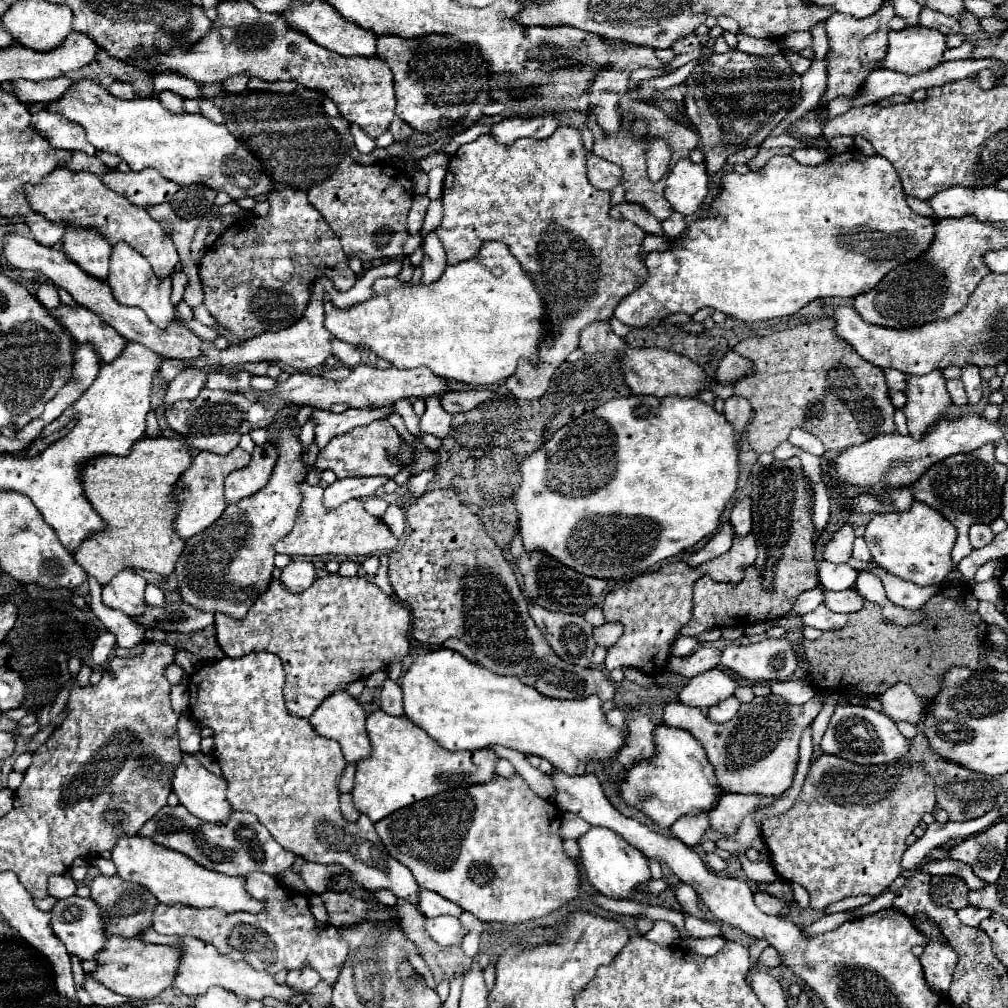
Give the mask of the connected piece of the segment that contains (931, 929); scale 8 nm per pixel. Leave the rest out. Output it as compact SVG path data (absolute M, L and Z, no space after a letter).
M918 917L912 919L912 923L916 925L918 931L924 933L924 937L928 937L930 943L924 945L924 953L920 955L920 963L924 967L926 973L926 981L928 985L938 991L938 993L946 993L952 981L952 973L956 967L956 959L958 953L954 953L954 947L950 943L942 941L942 931L938 929L936 921L922 921Z

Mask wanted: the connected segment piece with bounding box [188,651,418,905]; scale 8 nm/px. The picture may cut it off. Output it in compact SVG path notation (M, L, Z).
M266 651L248 653L248 655L236 657L236 659L234 659L234 657L232 657L232 659L230 659L230 657L222 657L220 661L210 661L210 663L206 663L206 667L204 667L204 665L198 667L196 673L190 675L190 687L188 687L188 693L192 695L190 715L200 723L200 727L210 727L210 729L214 731L214 735L212 735L212 737L214 737L214 747L216 747L216 749L214 749L214 753L216 753L214 757L216 757L220 769L222 769L222 775L224 775L226 781L228 781L228 795L226 795L226 799L230 801L230 805L232 805L236 811L254 813L254 815L258 817L258 821L272 833L272 837L274 837L284 849L288 849L288 851L304 857L306 861L342 865L346 871L350 871L350 873L354 875L354 879L356 879L362 887L366 887L366 889L390 889L390 891L394 891L398 897L402 897L402 899L406 899L406 901L410 901L410 903L416 905L416 903L418 903L418 895L416 895L416 893L418 893L418 885L416 885L412 873L408 871L408 867L404 867L402 863L398 863L396 859L392 859L392 857L386 853L380 837L378 837L376 831L374 831L374 823L372 823L366 815L362 815L358 821L352 823L352 821L346 821L346 819L342 817L342 813L340 813L340 807L338 807L338 781L340 781L340 777L342 777L342 773L344 773L344 767L346 767L346 761L344 761L344 757L342 757L340 745L338 745L336 741L326 739L326 737L316 737L316 731L314 731L314 727L310 725L308 719L294 717L292 713L286 713L282 689L284 689L284 669L282 669L282 663L280 663L280 659L278 659L274 653L266 653Z

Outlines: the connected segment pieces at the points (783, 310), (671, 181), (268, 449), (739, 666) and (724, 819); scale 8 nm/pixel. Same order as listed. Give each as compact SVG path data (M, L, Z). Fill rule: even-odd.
M852 149L852 151L846 151L842 155L834 155L834 159L828 159L816 167L800 165L794 157L782 155L782 157L772 157L760 171L748 171L746 175L740 175L734 171L724 173L720 179L720 193L706 207L706 213L708 215L690 221L686 233L682 233L676 239L670 239L670 247L666 251L652 251L646 255L644 265L648 269L648 279L618 303L618 307L614 311L616 319L620 319L628 327L644 327L652 319L660 319L660 317L666 317L670 313L694 315L702 307L712 307L712 309L718 309L730 317L750 321L750 323L766 321L772 317L792 315L798 309L802 309L804 305L808 305L810 301L820 299L820 297L854 297L858 293L872 289L894 267L898 267L910 259L920 257L928 249L928 245L934 237L934 221L930 217L922 217L922 215L914 213L906 205L906 199L902 193L902 183L898 181L898 175L896 175L894 167L890 165L890 161L886 161L880 155L866 157L860 149Z
M688 157L678 159L666 177L664 197L670 205L682 213L698 215L708 195L708 173L704 163L692 163Z
M272 443L254 447L250 465L246 465L246 469L238 469L236 473L230 473L230 477L226 477L226 501L236 503L248 495L254 495L258 489L262 489L274 469L276 461L278 461L278 453Z
M770 637L752 645L724 647L720 663L750 681L784 681L798 667L798 653L788 637Z
M726 793L710 811L710 827L724 833L734 835L746 815L750 815L764 797L758 795L740 795L740 793Z

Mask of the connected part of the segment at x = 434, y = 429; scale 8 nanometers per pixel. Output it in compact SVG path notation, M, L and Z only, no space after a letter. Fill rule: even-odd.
M428 397L426 399L426 413L420 419L420 431L422 433L432 433L436 437L446 437L448 427L450 427L450 415L442 409L438 397Z

